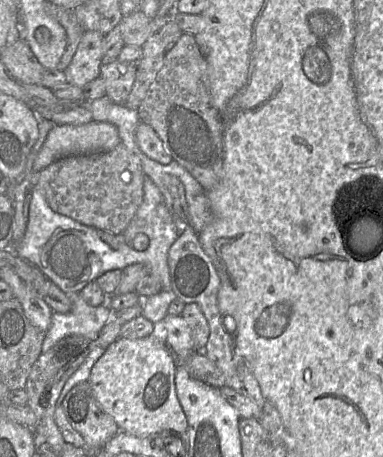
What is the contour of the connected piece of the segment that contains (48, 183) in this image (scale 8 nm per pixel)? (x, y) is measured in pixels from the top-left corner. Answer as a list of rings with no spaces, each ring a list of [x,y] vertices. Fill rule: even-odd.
[[[121,142],[107,152],[71,155],[51,163],[38,173],[37,185],[56,213],[118,235],[127,228],[142,204],[144,176],[139,157]]]

